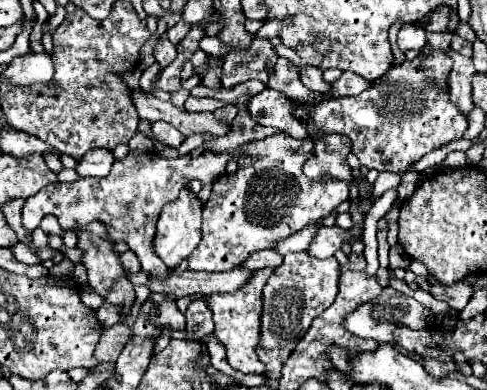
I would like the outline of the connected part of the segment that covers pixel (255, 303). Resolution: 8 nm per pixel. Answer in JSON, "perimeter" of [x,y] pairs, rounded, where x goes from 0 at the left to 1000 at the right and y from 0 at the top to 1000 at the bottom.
{"perimeter":[[[540,687],[532,703],[524,703],[524,713],[515,713],[515,723],[507,723],[507,733],[499,733],[499,744],[487,744],[483,754],[441,754],[441,764],[429,769],[441,826],[441,862],[466,892],[466,928],[499,959],[544,959],[544,933],[528,913],[528,882],[536,872],[540,733],[556,703],[556,687]]]}

